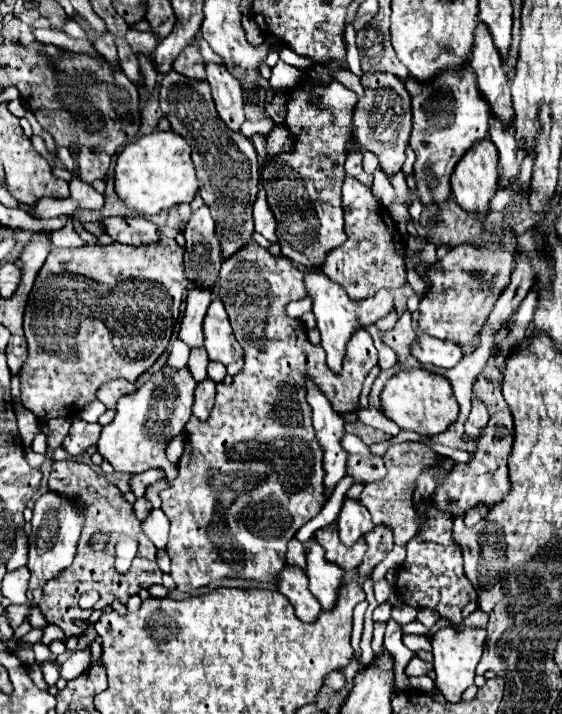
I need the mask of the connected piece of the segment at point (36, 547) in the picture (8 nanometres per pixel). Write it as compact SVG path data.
M52 492L42 494L34 504L32 516L32 534L30 534L30 554L28 554L28 568L30 568L30 582L28 588L42 588L48 580L54 580L62 570L66 570L76 554L76 542L82 530L82 510L70 500L62 500L62 496L54 496Z

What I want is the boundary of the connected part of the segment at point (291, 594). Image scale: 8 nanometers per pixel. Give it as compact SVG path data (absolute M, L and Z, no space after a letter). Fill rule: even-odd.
M284 566L282 580L278 580L276 586L290 600L290 604L296 610L296 616L302 622L314 622L314 620L318 620L318 616L322 612L322 606L308 592L308 578L306 578L306 574L300 568L296 568L296 566Z

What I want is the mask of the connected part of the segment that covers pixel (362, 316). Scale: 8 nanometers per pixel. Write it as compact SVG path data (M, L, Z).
M318 270L306 272L304 282L306 282L308 294L314 298L312 310L316 314L318 330L322 334L322 348L326 350L326 364L328 364L328 368L334 374L340 374L342 360L346 356L346 344L350 342L352 334L358 332L360 328L366 328L370 324L376 324L380 318L384 318L386 314L390 314L390 310L392 310L392 294L386 292L386 290L382 290L382 292L378 292L378 296L374 296L370 300L352 302L346 296L346 292L342 292L342 288L338 288L338 284L334 284L328 276L324 276Z

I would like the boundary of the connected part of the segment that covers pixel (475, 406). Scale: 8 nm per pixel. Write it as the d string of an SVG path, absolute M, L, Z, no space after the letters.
M472 398L472 412L470 412L468 420L466 420L466 434L470 434L470 436L478 436L478 434L482 432L480 428L486 428L488 418L490 418L490 416L488 416L486 406L484 406L480 400Z

